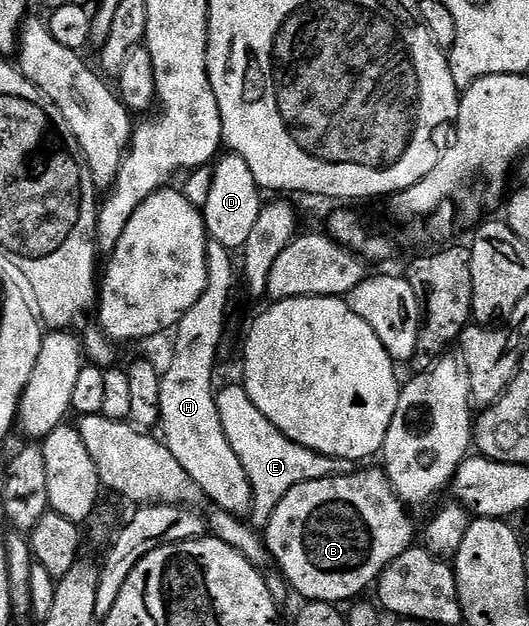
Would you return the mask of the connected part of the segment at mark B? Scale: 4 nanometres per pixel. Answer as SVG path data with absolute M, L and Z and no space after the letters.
M363 466L358 470L352 470L345 473L343 476L330 476L329 478L321 478L320 480L310 480L309 482L301 482L297 486L293 486L293 490L289 490L289 494L285 494L285 498L281 498L281 502L277 506L277 510L273 510L273 514L269 518L265 529L265 543L272 561L276 560L279 563L278 571L283 579L290 585L290 591L297 594L300 592L307 602L318 602L320 604L333 604L336 606L342 605L342 600L346 602L354 601L367 587L374 585L379 579L379 575L386 570L391 560L395 560L401 554L405 554L407 548L412 547L417 540L417 524L411 521L411 516L408 509L405 507L399 495L393 490L393 486L389 482L386 472L382 467L367 468L371 466Z

